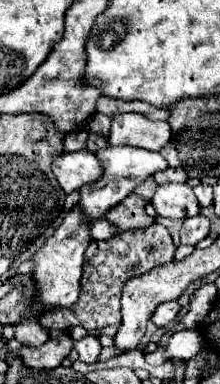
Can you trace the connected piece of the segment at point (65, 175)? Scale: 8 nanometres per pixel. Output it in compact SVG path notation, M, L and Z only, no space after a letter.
M87 149L77 153L63 153L51 165L61 189L71 193L81 185L101 177L101 163Z

